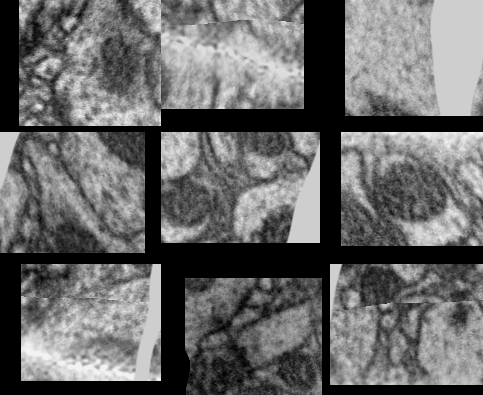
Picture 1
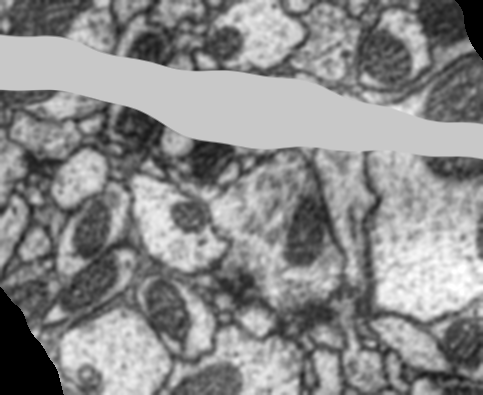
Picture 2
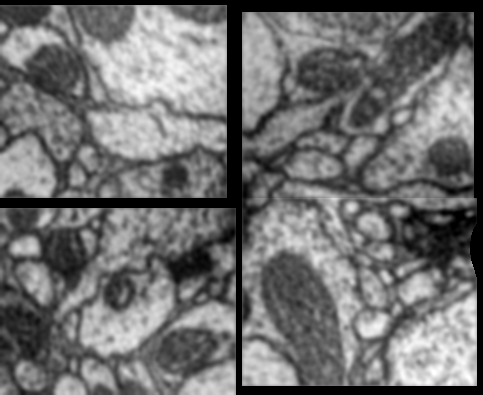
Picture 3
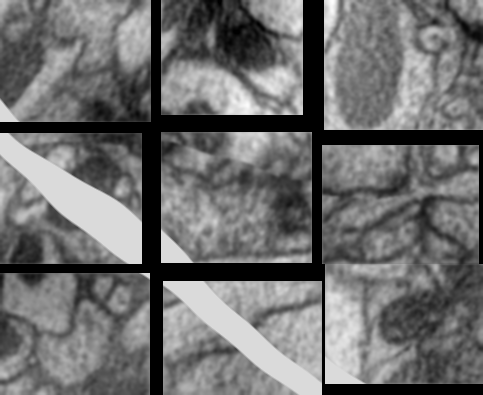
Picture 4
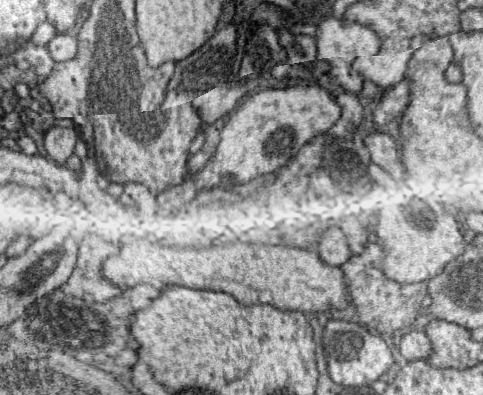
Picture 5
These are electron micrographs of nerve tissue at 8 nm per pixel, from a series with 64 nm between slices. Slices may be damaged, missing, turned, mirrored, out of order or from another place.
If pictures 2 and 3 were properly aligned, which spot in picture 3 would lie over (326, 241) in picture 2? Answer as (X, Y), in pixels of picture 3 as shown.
(184, 156)

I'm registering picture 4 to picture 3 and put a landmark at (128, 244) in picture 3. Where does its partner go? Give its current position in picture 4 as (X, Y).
(175, 184)

